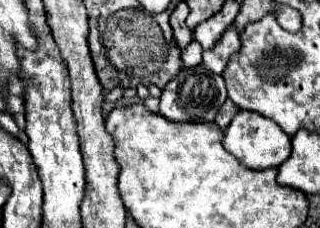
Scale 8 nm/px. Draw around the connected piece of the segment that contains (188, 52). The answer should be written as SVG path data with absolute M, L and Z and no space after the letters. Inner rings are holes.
M192 41L192 43L182 51L182 61L184 61L184 67L188 67L188 69L200 65L200 63L202 63L202 47L200 47L200 43Z

